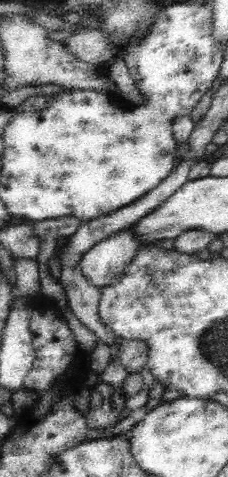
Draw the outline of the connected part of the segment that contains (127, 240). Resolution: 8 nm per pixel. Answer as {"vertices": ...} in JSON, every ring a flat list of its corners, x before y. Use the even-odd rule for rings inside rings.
{"vertices":[[134,225,102,239,82,255,79,266,84,277,98,288,121,278,132,261,135,251,142,246,134,235]]}

